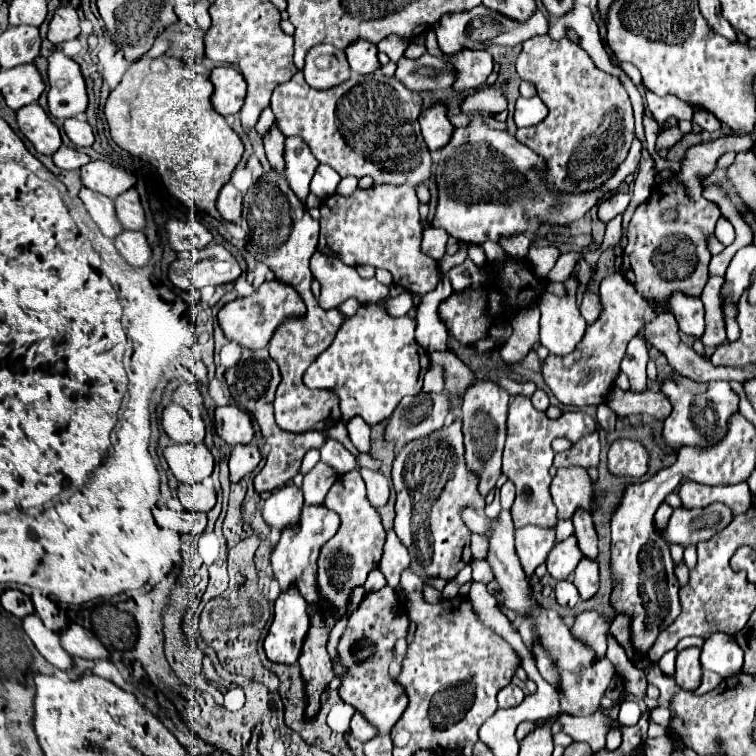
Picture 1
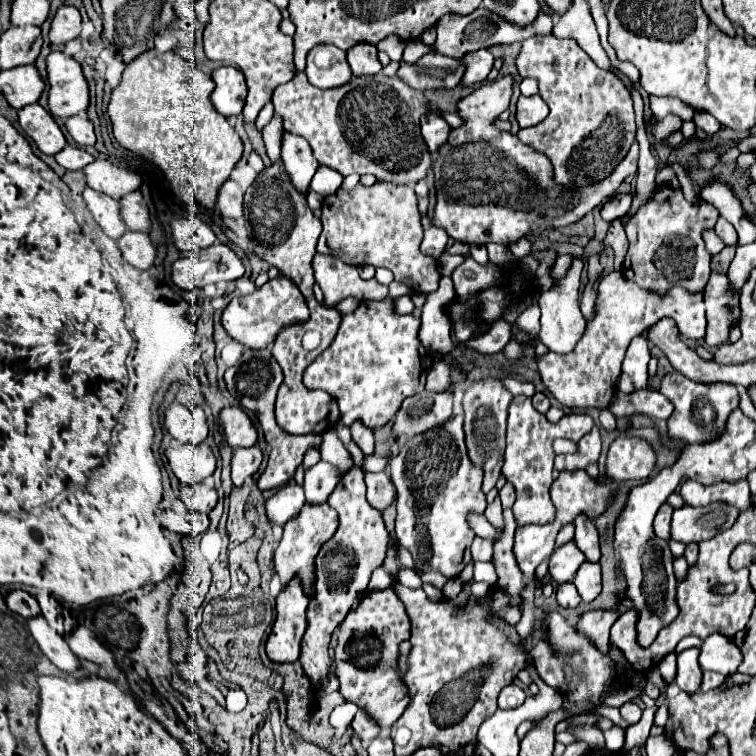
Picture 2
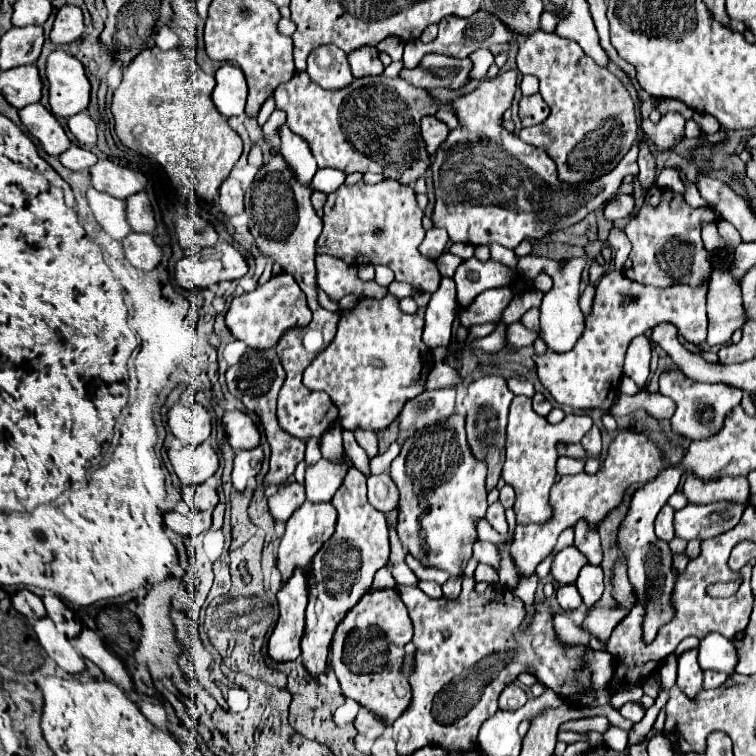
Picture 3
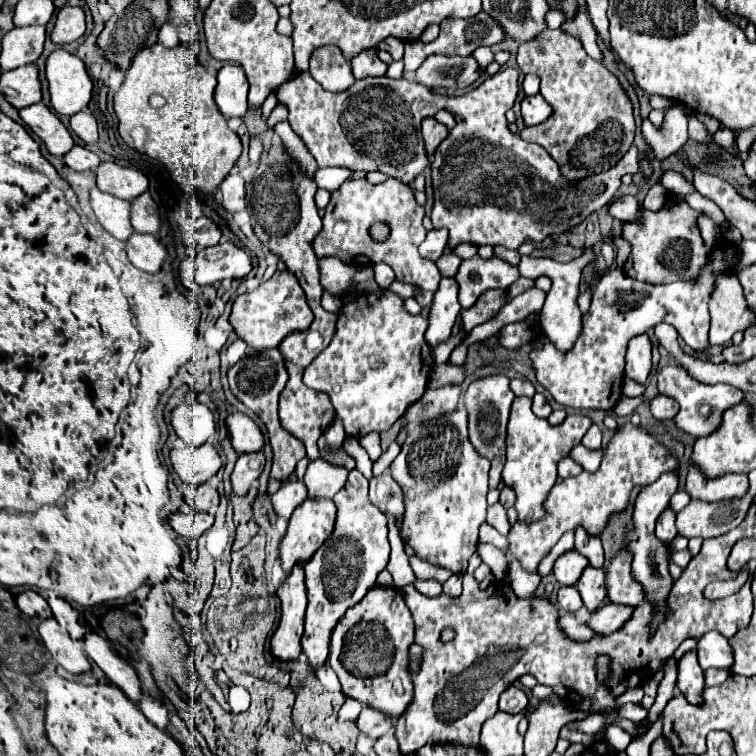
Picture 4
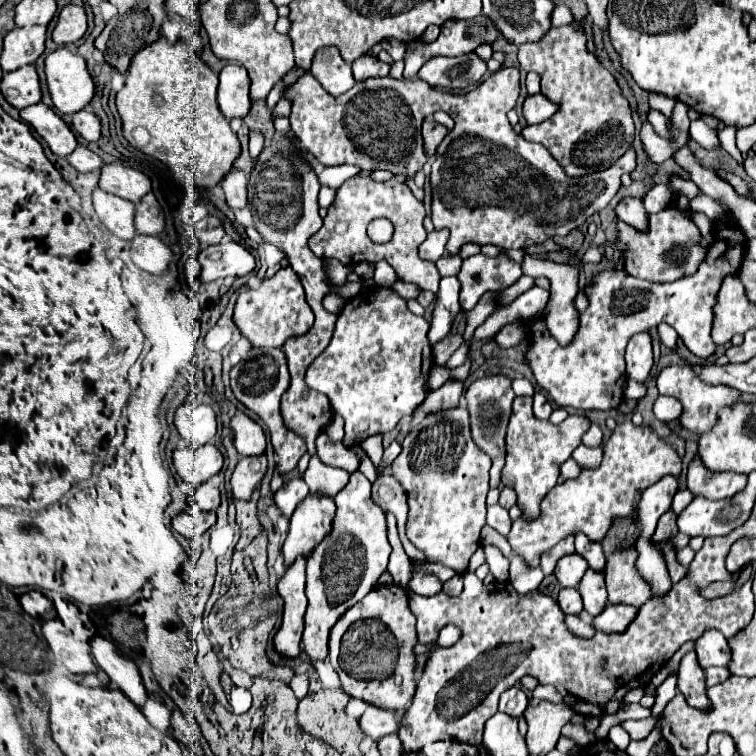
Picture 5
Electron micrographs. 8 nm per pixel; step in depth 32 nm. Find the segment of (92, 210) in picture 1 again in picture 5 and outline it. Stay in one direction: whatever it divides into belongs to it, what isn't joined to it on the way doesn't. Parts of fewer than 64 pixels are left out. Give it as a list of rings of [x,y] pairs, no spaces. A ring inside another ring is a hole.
[[[96,188],[92,192],[92,204],[94,204],[94,210],[96,210],[100,222],[114,236],[118,236],[122,240],[132,240],[132,236],[136,234],[136,228],[132,222],[132,218],[134,218],[132,202]]]

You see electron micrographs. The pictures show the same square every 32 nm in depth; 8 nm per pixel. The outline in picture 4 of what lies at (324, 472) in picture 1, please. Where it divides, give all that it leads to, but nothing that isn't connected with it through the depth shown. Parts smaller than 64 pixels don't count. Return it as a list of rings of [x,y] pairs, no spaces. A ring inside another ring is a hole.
[[[324,458],[310,462],[306,468],[304,484],[308,488],[308,498],[310,500],[330,500],[346,482],[348,470],[342,466],[330,464]]]

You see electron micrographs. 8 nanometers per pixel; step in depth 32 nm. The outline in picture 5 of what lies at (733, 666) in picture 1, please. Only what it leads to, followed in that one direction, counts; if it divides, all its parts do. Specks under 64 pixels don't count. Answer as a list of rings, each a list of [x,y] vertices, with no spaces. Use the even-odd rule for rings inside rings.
[[[706,630],[704,636],[696,640],[696,654],[704,670],[710,666],[728,666],[732,660],[728,640],[716,630]]]

